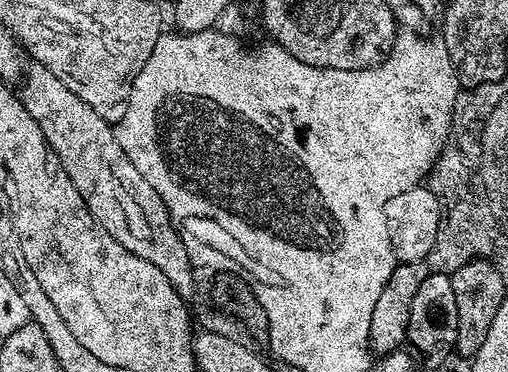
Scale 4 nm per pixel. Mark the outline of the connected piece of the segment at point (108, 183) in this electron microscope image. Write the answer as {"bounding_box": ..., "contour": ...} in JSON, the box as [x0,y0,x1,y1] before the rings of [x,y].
{"bounding_box":[21,65,196,296],"contour":[[[38,65],[32,68],[32,71],[30,68],[26,72],[25,82],[22,84],[24,85],[23,91],[21,90],[23,104],[27,112],[39,123],[41,133],[47,138],[47,144],[57,153],[65,173],[69,173],[69,181],[73,181],[77,193],[81,193],[91,216],[118,243],[125,245],[125,249],[157,265],[157,269],[161,269],[161,273],[169,277],[169,281],[177,289],[179,295],[190,296],[190,291],[195,287],[196,272],[191,266],[191,258],[183,244],[180,228],[171,219],[169,209],[165,201],[161,201],[157,189],[153,189],[153,185],[149,185],[149,181],[145,181],[145,177],[137,173],[137,165],[133,165],[133,161],[125,157],[125,149],[121,149],[116,128],[106,123],[97,113],[93,113],[93,109],[89,109],[89,105],[85,105],[85,101],[81,101],[81,97],[77,97],[73,89],[61,85],[61,81],[57,81],[57,77],[49,73],[49,69]]]}

